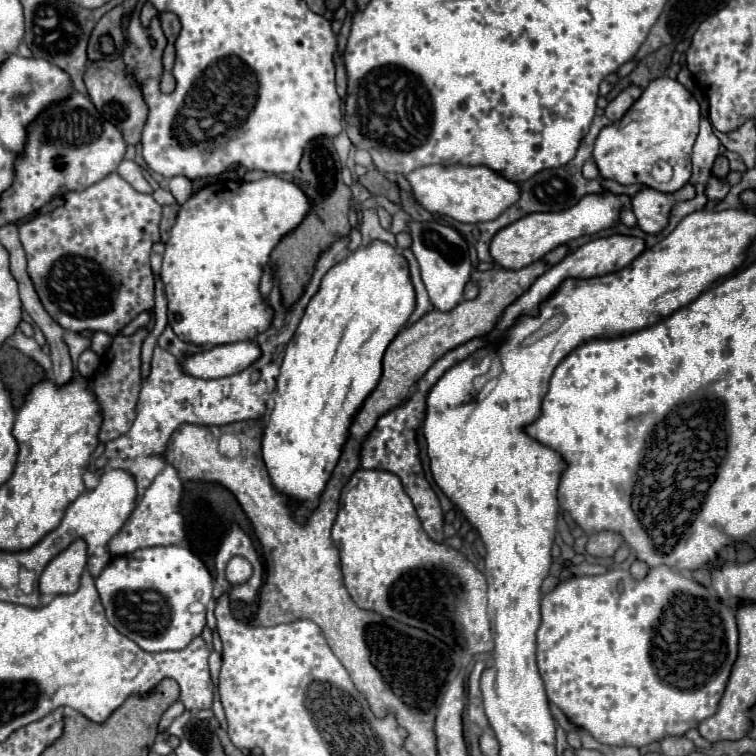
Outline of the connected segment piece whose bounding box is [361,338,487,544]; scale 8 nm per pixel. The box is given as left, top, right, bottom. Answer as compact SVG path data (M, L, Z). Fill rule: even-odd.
M475 338L467 344L461 344L459 348L455 350L449 350L445 356L441 356L429 370L427 374L419 380L419 388L417 392L399 408L387 412L383 418L379 418L375 430L369 434L367 442L363 442L363 452L361 452L361 468L377 468L377 470L387 470L387 472L393 472L395 476L399 476L399 480L403 482L403 488L407 490L409 498L413 500L413 506L417 510L417 516L423 524L423 530L427 532L427 536L441 544L443 542L443 514L441 514L441 506L439 506L439 500L437 500L437 494L431 490L427 478L425 478L425 472L423 472L423 466L421 466L421 460L419 460L419 454L417 454L417 440L415 440L415 430L417 426L421 424L423 416L425 416L425 396L427 396L427 390L431 390L431 386L443 376L445 370L449 370L453 364L461 362L463 358L467 358L469 354L473 354L477 348L483 348L487 342L481 340L481 338Z

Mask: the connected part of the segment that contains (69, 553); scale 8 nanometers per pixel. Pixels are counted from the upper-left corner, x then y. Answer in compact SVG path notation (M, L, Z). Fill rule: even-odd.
M77 538L63 552L59 552L43 570L39 578L41 594L71 594L79 588L79 580L87 564L87 544Z

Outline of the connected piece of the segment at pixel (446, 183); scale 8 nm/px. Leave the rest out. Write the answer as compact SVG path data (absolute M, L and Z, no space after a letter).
M423 166L413 170L407 180L425 210L451 216L459 222L477 224L495 220L519 200L519 186L487 166Z

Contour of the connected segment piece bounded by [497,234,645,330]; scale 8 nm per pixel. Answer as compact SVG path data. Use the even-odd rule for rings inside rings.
M611 234L611 236L605 236L605 238L595 238L587 244L583 244L579 250L575 250L573 254L565 256L559 264L551 266L547 270L547 274L539 276L531 290L527 290L527 294L523 294L523 298L519 298L519 302L513 302L509 308L507 308L507 314L503 314L501 322L499 322L499 330L507 330L521 314L537 314L537 306L539 302L543 302L549 294L553 294L559 284L565 280L565 278L591 278L591 276L603 276L603 274L609 274L609 272L615 272L615 270L621 270L623 266L631 264L641 252L645 250L645 240L637 238L637 236L625 236L625 234Z

